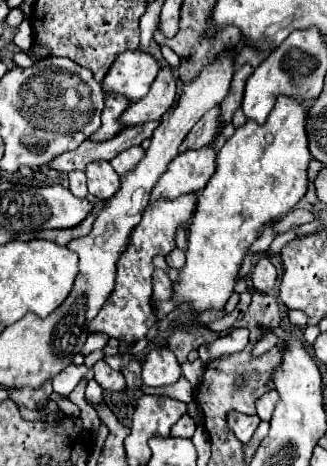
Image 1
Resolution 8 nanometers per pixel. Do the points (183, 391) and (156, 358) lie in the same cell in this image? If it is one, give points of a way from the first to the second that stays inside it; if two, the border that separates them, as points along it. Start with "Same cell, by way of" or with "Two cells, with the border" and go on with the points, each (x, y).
Two cells, with the border (142, 384), (154, 388), (166, 387), (175, 384), (182, 376)

